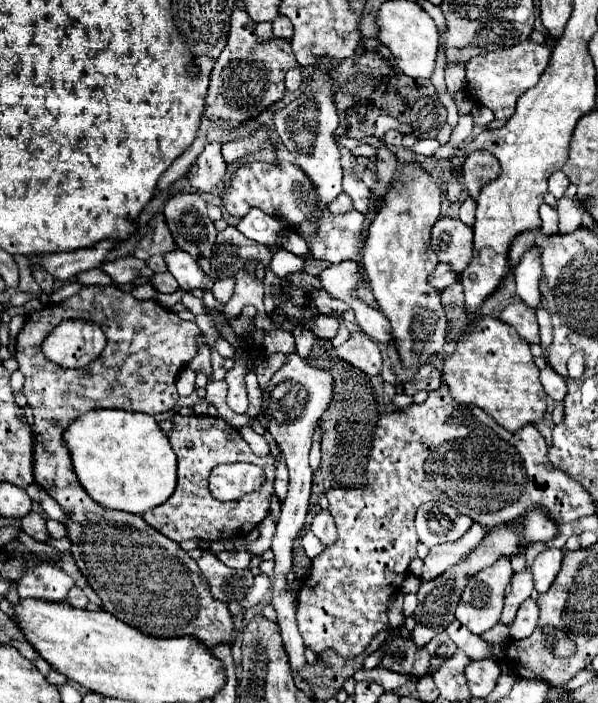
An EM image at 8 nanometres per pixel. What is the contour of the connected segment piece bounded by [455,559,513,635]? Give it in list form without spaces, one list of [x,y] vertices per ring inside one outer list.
[[[501,559],[471,577],[455,611],[455,617],[471,633],[481,635],[483,631],[489,631],[499,623],[505,587],[509,585],[511,575],[511,563],[507,559]]]

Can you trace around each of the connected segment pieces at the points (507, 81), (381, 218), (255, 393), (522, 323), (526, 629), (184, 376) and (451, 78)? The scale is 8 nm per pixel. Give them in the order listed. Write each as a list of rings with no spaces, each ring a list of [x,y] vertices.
[[[531,39],[521,41],[509,49],[491,51],[487,55],[475,57],[467,65],[467,83],[473,99],[489,107],[497,119],[509,119],[515,113],[515,103],[527,89],[535,87],[545,73],[551,59],[551,49],[545,43],[533,43]]]
[[[407,163],[383,197],[383,205],[369,227],[363,247],[363,267],[371,281],[373,295],[383,315],[391,321],[393,339],[407,367],[423,365],[429,353],[441,351],[445,343],[447,319],[441,305],[441,293],[427,285],[427,277],[439,263],[429,245],[431,229],[439,215],[441,191],[437,183],[419,163]]]
[[[253,371],[247,373],[245,377],[245,383],[247,383],[247,393],[249,393],[249,401],[251,401],[251,415],[257,415],[259,413],[259,407],[261,407],[261,389],[257,385],[257,377]]]
[[[515,303],[515,305],[507,305],[499,319],[511,327],[517,329],[517,333],[527,341],[527,343],[539,343],[539,323],[535,317],[535,311],[531,311],[527,305],[523,303]]]
[[[533,599],[523,601],[523,605],[517,611],[517,617],[511,625],[511,639],[525,639],[533,633],[533,629],[537,627],[537,617],[539,617],[539,609],[537,603]]]
[[[185,369],[179,373],[177,377],[177,391],[181,397],[187,397],[195,391],[195,371],[191,369]]]
[[[447,65],[445,67],[447,91],[452,98],[466,85],[465,67],[463,65]]]

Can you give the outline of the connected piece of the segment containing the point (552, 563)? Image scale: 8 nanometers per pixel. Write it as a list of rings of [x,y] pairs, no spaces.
[[[547,547],[543,553],[537,555],[537,559],[535,559],[533,567],[531,567],[531,573],[533,573],[535,589],[539,593],[549,591],[553,579],[557,577],[557,573],[561,569],[561,557],[563,557],[563,551],[551,549],[551,547]]]

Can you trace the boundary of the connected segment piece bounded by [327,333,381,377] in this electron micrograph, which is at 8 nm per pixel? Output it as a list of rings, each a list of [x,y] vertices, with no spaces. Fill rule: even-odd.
[[[351,333],[347,343],[341,347],[331,347],[327,343],[327,355],[331,359],[357,367],[367,377],[375,377],[381,373],[381,353],[379,353],[377,345],[371,339],[367,339],[365,335]]]

